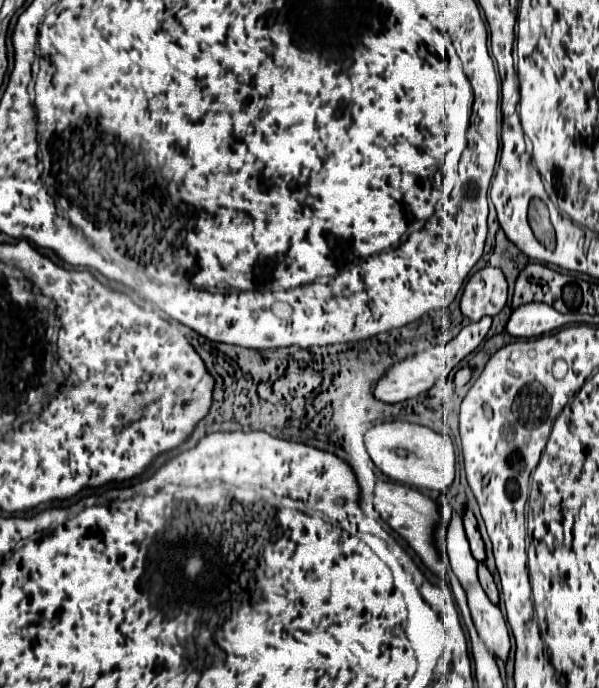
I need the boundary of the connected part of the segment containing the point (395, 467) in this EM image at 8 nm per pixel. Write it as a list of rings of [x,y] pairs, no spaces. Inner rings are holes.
[[[384,422],[370,428],[364,436],[368,454],[372,462],[392,480],[426,490],[446,492],[456,474],[456,454],[450,436],[442,436],[426,426],[410,424],[410,422]]]

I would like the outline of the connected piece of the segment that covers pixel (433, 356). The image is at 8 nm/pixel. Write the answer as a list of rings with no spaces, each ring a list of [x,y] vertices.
[[[484,316],[480,322],[472,322],[468,324],[466,328],[462,328],[462,332],[450,340],[448,344],[442,344],[442,346],[436,346],[436,348],[430,348],[426,352],[420,352],[420,354],[414,354],[412,358],[406,358],[398,364],[394,364],[386,376],[382,380],[376,382],[374,386],[374,396],[382,402],[388,402],[388,404],[394,404],[394,402],[402,402],[402,400],[408,400],[408,398],[414,398],[418,394],[424,394],[428,392],[438,380],[446,380],[450,376],[450,372],[454,370],[454,366],[458,362],[462,362],[470,352],[474,352],[482,340],[486,338],[488,330],[492,326],[492,318]]]

